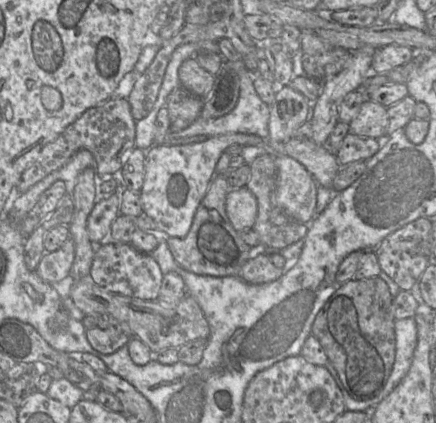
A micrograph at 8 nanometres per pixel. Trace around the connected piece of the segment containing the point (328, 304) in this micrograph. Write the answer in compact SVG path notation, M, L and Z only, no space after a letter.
M379 277L351 279L339 285L317 313L313 335L336 370L343 389L359 401L371 400L387 380L395 359L393 297Z

